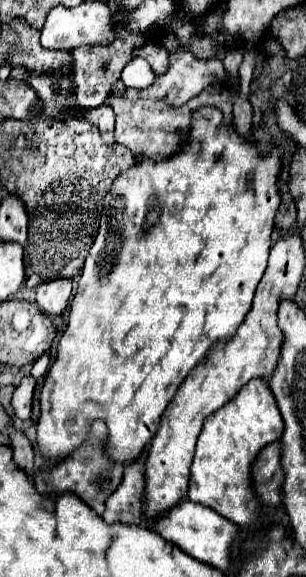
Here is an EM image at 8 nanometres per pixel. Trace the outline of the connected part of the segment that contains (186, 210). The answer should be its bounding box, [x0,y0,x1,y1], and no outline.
[38,107,282,465]

